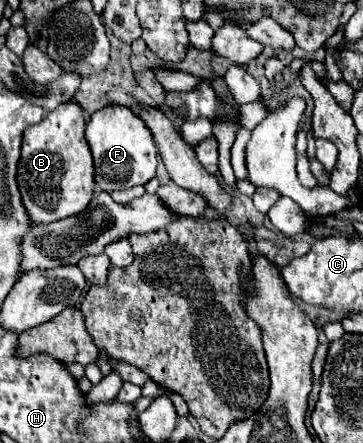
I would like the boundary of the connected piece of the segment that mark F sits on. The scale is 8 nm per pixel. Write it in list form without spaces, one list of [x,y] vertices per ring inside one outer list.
[[[105,106],[91,114],[85,130],[95,166],[95,182],[101,190],[125,190],[137,184],[147,184],[155,176],[155,142],[145,122],[127,106]]]

